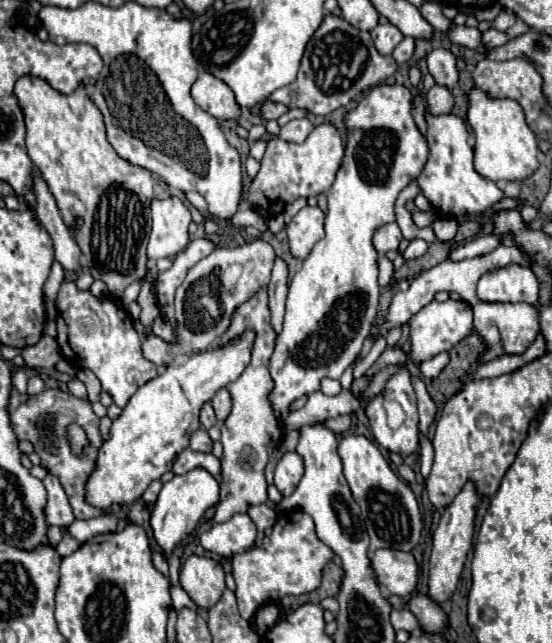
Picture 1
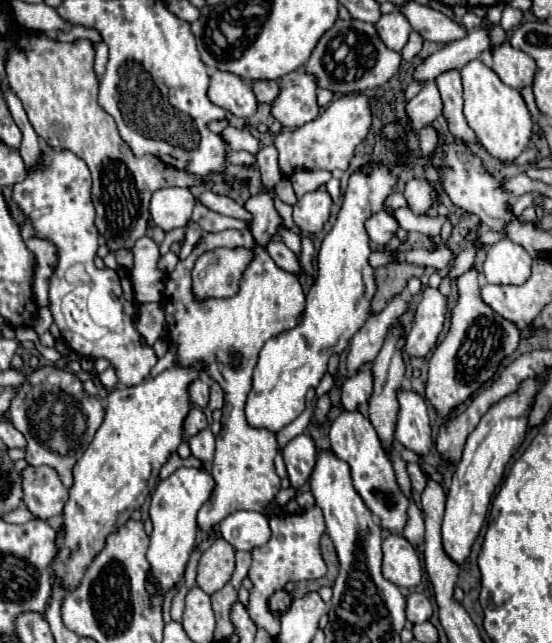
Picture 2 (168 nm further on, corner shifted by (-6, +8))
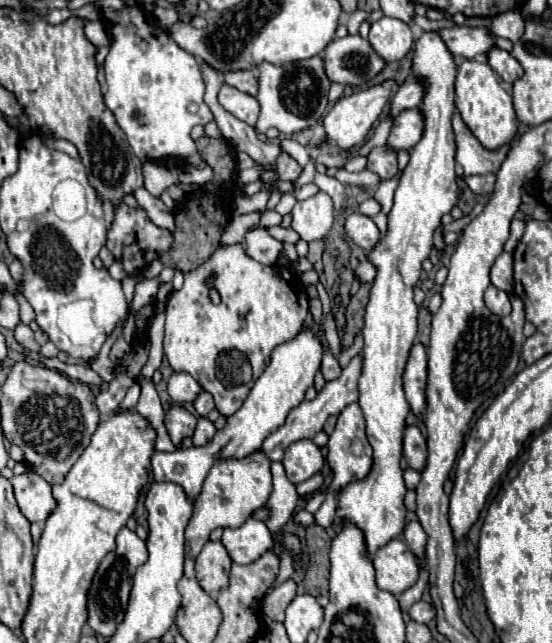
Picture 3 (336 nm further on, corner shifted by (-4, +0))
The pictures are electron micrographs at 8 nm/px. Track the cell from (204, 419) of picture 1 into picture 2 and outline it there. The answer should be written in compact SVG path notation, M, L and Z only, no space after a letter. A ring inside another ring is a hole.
M194 379L188 387L188 393L190 393L190 401L196 405L196 407L206 407L208 405L208 383L204 379Z

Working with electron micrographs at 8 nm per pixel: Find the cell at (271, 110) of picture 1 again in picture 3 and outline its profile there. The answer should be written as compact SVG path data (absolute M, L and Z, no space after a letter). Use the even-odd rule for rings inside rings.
M252 69L226 73L226 75L224 75L224 81L226 81L228 85L232 85L232 87L236 87L236 89L248 93L248 95L252 95L252 97L256 97L256 93L258 93L258 79L256 79L256 75L254 75Z

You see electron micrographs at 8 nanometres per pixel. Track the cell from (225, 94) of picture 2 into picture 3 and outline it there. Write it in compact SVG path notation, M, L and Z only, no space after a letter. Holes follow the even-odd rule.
M224 83L218 93L218 103L226 111L230 111L234 117L238 117L240 121L244 121L248 125L256 125L260 105L252 95L246 95L246 93L238 91L236 87L230 87Z

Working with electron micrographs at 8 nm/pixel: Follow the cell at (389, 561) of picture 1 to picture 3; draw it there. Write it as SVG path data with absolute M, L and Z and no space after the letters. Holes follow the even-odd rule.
M398 537L392 539L388 545L380 547L378 553L372 557L376 571L376 585L392 595L400 595L402 591L410 589L418 579L418 563L408 545Z

